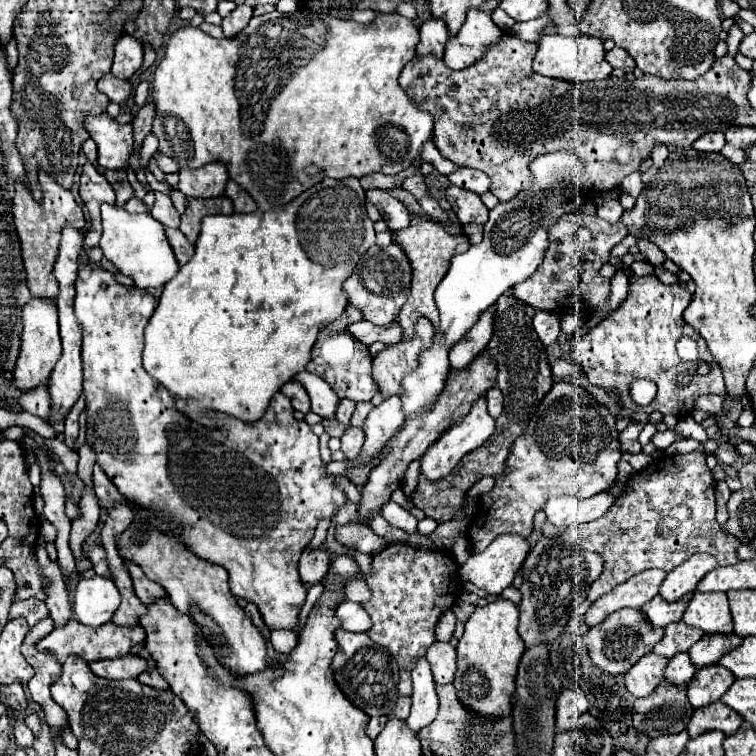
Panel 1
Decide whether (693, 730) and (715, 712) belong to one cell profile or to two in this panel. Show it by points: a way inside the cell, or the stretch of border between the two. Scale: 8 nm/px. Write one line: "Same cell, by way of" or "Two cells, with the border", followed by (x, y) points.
Same cell, by way of (702, 721)

